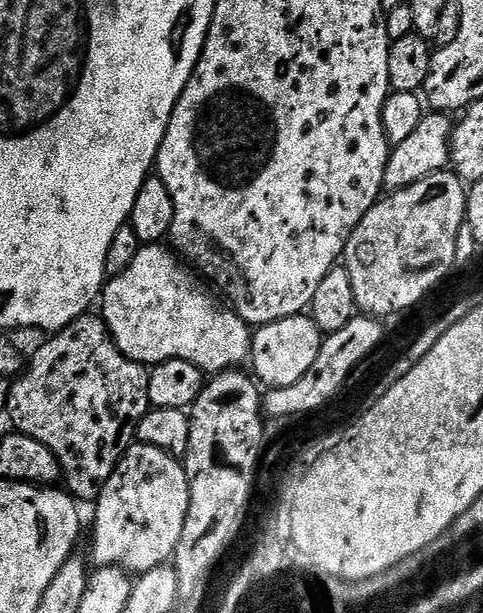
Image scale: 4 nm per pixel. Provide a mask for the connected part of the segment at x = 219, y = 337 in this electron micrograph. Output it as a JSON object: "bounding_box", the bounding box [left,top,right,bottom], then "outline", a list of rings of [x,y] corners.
{"bounding_box":[101,247,253,375],"outline":[[[143,247],[120,277],[112,276],[106,282],[101,294],[101,316],[107,322],[119,350],[129,360],[138,361],[147,367],[154,367],[160,361],[188,361],[207,375],[226,373],[242,366],[239,364],[252,356],[253,333],[250,328],[247,330],[248,322],[238,317],[226,304],[218,305],[174,252],[158,253],[155,249],[158,248]]]}

